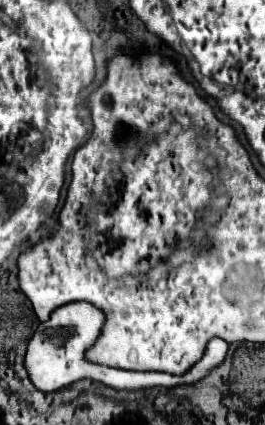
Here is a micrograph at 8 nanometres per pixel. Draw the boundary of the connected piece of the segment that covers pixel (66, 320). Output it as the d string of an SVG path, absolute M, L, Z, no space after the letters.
M66 303L58 309L54 309L54 313L50 315L50 319L46 323L40 323L40 327L36 329L36 333L32 335L30 343L28 343L28 353L26 353L26 369L28 375L32 379L32 383L36 385L36 389L40 391L56 391L62 389L74 381L80 381L84 377L90 377L94 381L100 381L108 387L114 389L124 389L124 391L132 391L132 389L148 389L148 387L174 387L174 385L184 385L184 383L196 383L198 379L202 379L212 367L220 365L226 357L228 351L228 343L222 341L220 337L212 337L206 345L206 353L202 355L202 361L198 361L196 365L192 365L192 369L188 369L182 375L172 375L172 373L162 373L162 371L126 371L126 369L110 369L108 365L98 365L86 359L86 353L90 351L90 347L94 345L94 341L100 337L102 333L102 325L106 323L106 315L102 313L102 309L98 309L92 303Z

